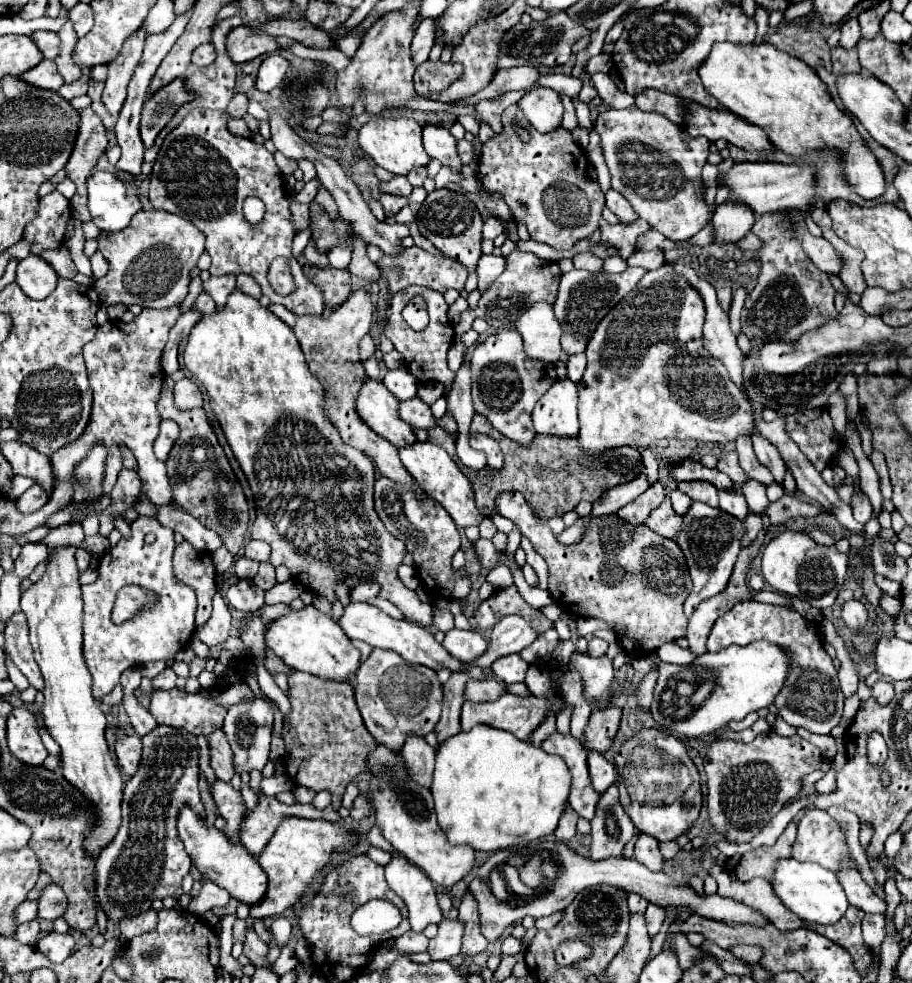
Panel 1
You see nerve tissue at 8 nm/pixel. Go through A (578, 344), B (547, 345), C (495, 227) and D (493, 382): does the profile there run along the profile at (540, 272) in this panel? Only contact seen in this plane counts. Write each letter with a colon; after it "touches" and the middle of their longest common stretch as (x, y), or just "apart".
A: touches (557, 289)
B: touches (529, 308)
C: apart
D: touches (504, 328)

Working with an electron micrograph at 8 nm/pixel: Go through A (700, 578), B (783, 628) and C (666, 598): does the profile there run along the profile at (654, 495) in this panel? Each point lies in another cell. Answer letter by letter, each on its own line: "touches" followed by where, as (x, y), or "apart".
A: apart
B: apart
C: touches (627, 522)

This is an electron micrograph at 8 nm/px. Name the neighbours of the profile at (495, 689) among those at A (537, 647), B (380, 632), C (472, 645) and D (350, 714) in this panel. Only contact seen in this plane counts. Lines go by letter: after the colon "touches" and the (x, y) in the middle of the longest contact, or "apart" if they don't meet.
A: apart
B: touches (478, 679)
C: apart
D: apart

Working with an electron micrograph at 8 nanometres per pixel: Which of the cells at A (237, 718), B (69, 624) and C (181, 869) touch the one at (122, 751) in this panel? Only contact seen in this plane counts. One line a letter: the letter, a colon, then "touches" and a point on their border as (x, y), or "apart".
A: apart
B: touches (117, 765)
C: touches (141, 757)

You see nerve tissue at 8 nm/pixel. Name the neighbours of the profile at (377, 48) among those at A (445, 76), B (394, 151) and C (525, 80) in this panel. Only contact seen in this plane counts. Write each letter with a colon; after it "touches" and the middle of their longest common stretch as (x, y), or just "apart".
A: touches (416, 90)
B: touches (375, 114)
C: touches (464, 106)

